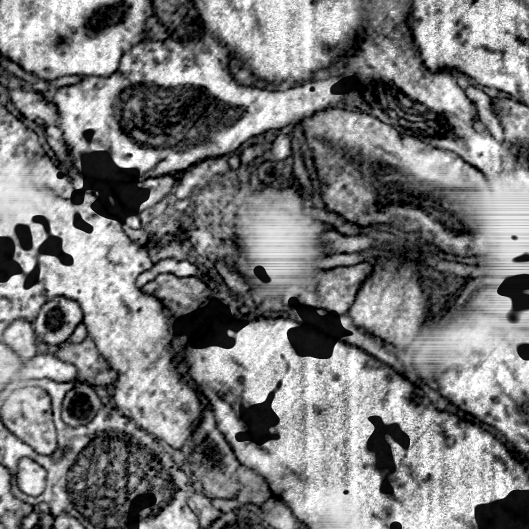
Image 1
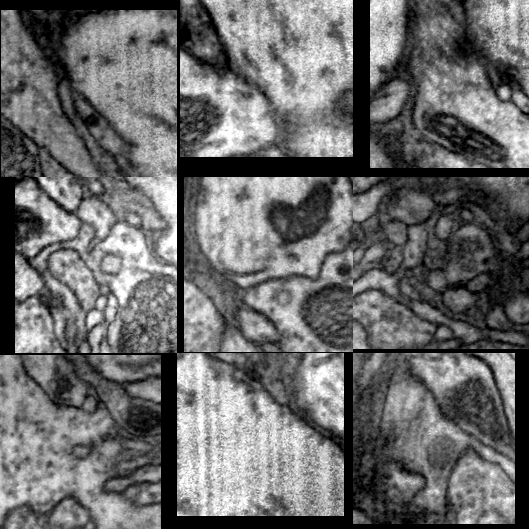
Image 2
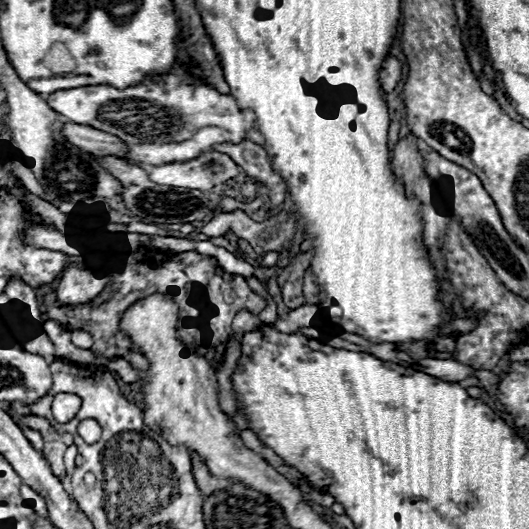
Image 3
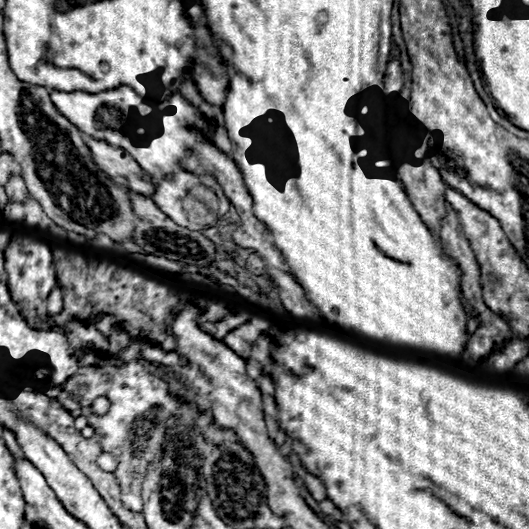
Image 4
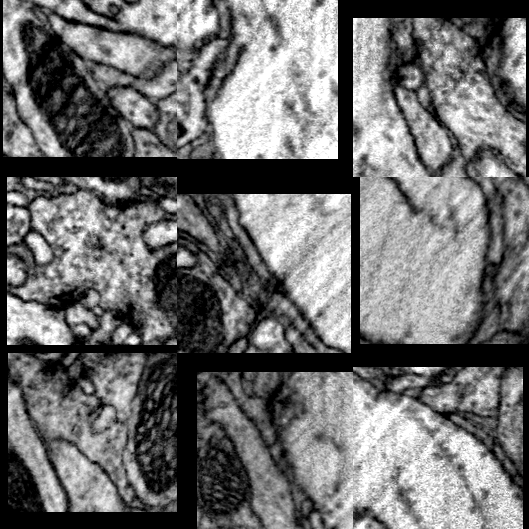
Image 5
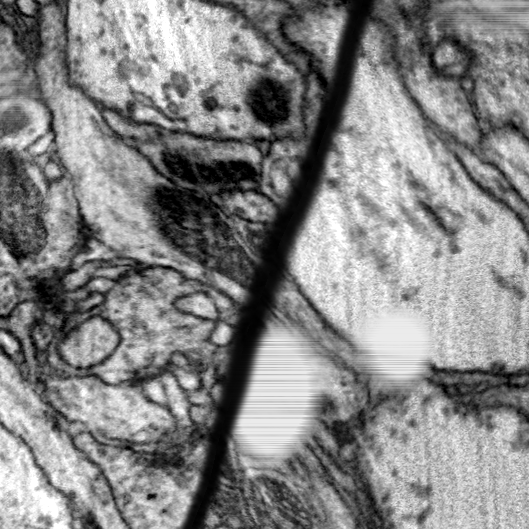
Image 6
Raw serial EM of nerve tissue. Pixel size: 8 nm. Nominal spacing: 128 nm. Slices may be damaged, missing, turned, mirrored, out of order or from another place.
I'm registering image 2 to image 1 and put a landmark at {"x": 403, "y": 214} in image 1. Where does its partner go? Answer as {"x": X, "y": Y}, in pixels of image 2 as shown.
{"x": 404, "y": 406}

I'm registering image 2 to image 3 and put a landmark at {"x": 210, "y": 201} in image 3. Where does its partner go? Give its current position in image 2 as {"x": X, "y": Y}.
{"x": 383, "y": 230}

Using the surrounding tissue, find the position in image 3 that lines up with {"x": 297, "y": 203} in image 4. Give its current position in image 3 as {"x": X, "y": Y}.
{"x": 312, "y": 180}

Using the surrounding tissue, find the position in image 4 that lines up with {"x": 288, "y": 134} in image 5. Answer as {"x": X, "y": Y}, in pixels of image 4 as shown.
{"x": 304, "y": 189}

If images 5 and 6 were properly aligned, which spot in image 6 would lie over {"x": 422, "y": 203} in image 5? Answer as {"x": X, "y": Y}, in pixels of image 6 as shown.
{"x": 457, "y": 247}

